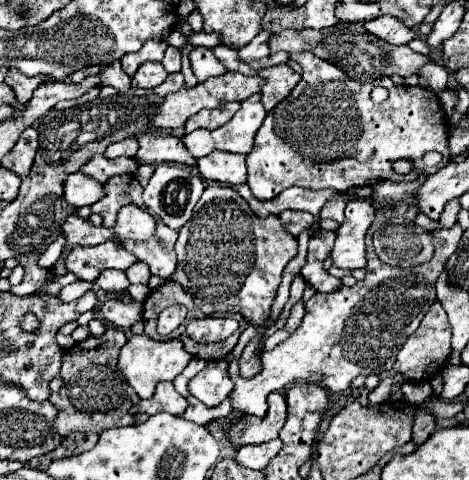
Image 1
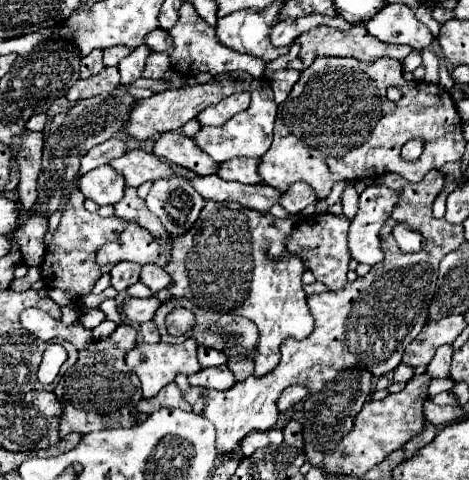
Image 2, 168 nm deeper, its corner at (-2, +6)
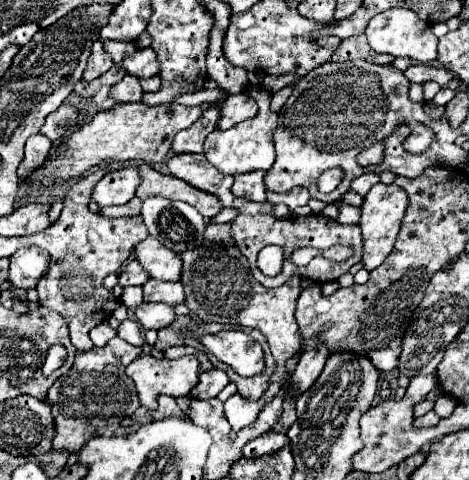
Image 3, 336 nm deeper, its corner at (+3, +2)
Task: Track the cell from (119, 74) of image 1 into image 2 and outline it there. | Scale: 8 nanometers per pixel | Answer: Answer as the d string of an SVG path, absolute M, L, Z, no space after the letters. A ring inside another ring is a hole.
M114 46L114 48L110 48L110 50L106 50L104 52L104 66L118 66L118 62L124 58L124 56L128 56L132 50L126 50L126 46Z

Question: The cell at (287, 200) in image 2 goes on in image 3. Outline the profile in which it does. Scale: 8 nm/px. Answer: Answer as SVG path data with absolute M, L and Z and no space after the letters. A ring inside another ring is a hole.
M293 188L289 192L283 192L283 194L277 194L277 192L267 192L267 200L273 202L273 204L287 204L289 210L295 210L299 206L305 206L309 202L309 192L305 188Z

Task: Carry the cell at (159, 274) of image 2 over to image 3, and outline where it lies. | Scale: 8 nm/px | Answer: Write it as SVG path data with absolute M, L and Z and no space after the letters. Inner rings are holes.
M151 278L143 286L143 292L145 292L145 302L165 302L165 304L185 302L185 292L181 282L157 282Z

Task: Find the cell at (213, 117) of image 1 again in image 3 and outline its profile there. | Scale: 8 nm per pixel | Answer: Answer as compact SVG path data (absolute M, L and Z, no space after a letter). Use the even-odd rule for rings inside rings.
M245 92L241 94L235 94L235 96L227 96L223 102L221 102L221 122L219 122L219 128L225 130L225 128L231 128L247 118L253 118L257 116L257 102L247 96Z

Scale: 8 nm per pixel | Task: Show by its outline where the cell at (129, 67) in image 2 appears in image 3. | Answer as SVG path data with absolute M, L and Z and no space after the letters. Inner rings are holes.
M125 74L123 82L111 86L109 90L109 98L113 98L117 104L125 104L125 102L141 102L141 96L143 96L143 90L141 90L141 84L135 76L131 74Z

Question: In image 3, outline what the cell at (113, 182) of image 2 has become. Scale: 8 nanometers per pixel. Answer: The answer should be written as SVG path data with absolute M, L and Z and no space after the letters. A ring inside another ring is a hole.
M123 168L109 172L97 182L97 190L93 192L93 202L97 202L101 208L115 206L115 204L127 204L137 188L141 184L141 174L137 168Z

